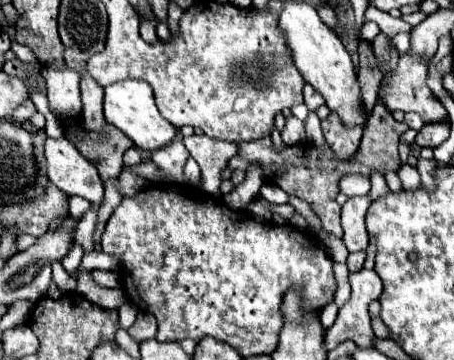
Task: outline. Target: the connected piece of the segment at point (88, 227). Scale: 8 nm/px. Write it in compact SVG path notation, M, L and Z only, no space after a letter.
M93 203L89 213L85 213L85 217L81 217L79 225L77 225L77 233L75 233L75 243L79 243L83 247L85 253L89 253L89 249L93 249L93 231L95 231L95 223L97 223L97 211L99 205Z

